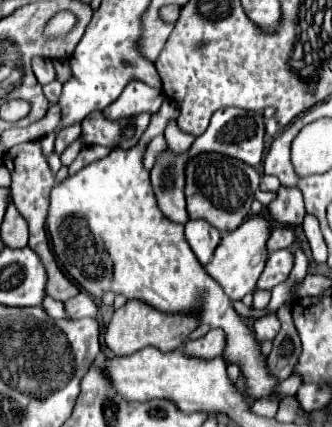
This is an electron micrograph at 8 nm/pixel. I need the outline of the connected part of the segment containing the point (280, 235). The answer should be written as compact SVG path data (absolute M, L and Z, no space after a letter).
M274 226L272 234L266 242L270 252L280 250L280 248L290 248L294 244L296 244L296 230L292 226Z

